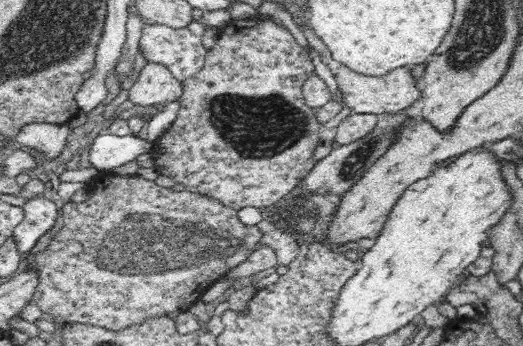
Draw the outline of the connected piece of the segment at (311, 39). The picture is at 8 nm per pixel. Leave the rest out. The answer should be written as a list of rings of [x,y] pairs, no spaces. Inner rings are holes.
[[[305,26],[302,30],[309,46],[320,57],[321,62],[327,66],[333,78],[338,83],[338,89],[342,91],[345,104],[350,107],[352,113],[378,115],[398,115],[413,106],[416,100],[422,99],[422,91],[419,88],[419,80],[416,79],[411,67],[397,69],[394,73],[384,77],[368,77],[349,70],[346,66],[336,62],[330,54],[328,47],[320,40],[315,31]]]

